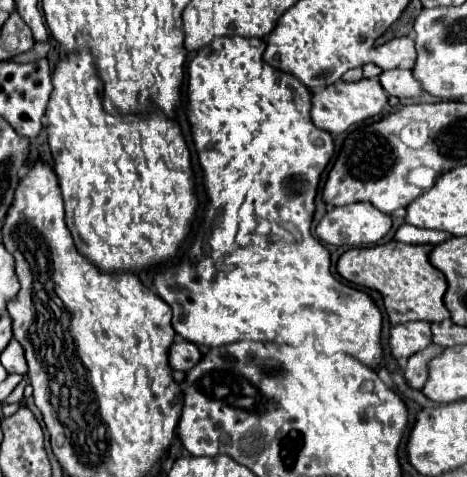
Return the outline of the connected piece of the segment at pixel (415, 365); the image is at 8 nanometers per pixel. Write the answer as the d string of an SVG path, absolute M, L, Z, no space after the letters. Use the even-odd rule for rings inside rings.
M431 344L427 346L425 350L409 356L409 362L407 362L407 370L405 370L405 378L409 382L409 386L413 388L423 388L423 384L427 382L429 378L429 362L439 356L445 348L439 346L439 344Z

